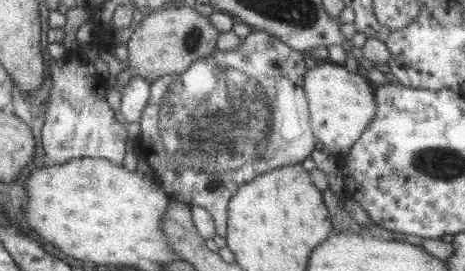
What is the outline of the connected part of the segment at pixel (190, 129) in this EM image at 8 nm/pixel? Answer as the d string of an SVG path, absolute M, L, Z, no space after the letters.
M252 30L249 35L241 39L240 45L228 51L220 51L215 49L208 55L193 61L186 71L177 76L169 76L164 78L156 78L149 84L149 96L144 109L142 109L137 124L139 125L139 151L144 157L145 161L152 171L154 180L159 186L173 199L180 201L190 206L199 206L208 211L216 234L219 237L225 238L226 235L226 221L228 217L228 200L231 195L242 184L247 184L262 172L274 169L283 165L300 164L303 159L309 155L314 149L316 142L313 133L311 132L309 111L307 108L307 101L303 90L303 75L307 70L304 66L304 54L295 49L290 49L284 45L282 41L278 41L277 37L271 36L269 33L262 30Z

